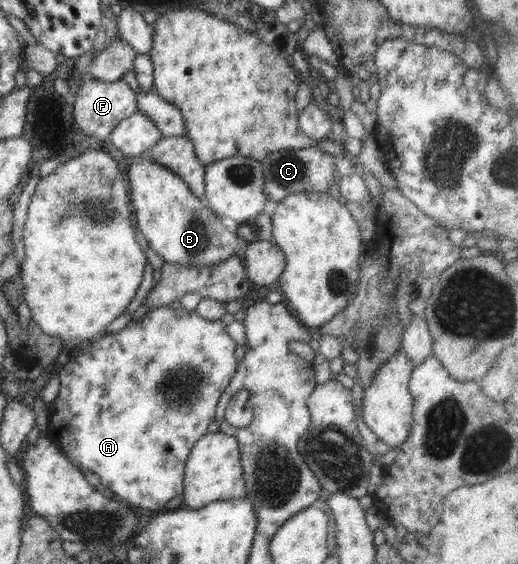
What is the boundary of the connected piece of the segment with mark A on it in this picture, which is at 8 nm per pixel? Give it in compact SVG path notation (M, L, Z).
M162 306L153 309L142 310L134 321L119 331L110 332L101 337L96 337L86 344L80 351L75 351L70 356L70 362L66 363L58 374L60 390L56 399L49 405L49 423L45 436L76 465L96 475L100 475L101 483L115 493L120 501L132 503L138 509L162 509L167 501L183 495L185 461L192 446L208 433L208 426L215 420L215 409L223 393L230 385L232 376L236 373L237 361L234 356L237 344L230 338L220 318L218 320L204 319L195 310L188 311L185 308L173 309L171 306Z

